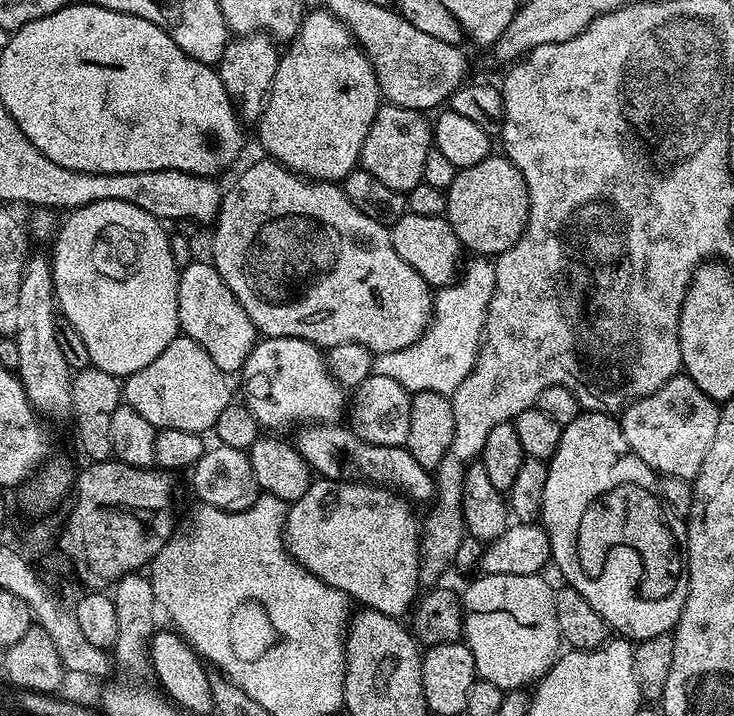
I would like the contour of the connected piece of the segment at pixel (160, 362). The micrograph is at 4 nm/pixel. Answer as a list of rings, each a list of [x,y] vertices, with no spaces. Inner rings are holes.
[[[177,334],[170,346],[132,377],[125,379],[123,391],[127,393],[126,402],[136,408],[146,422],[157,428],[177,428],[191,432],[207,433],[218,422],[218,414],[233,403],[232,388],[228,385],[229,373],[218,370],[210,354],[198,346],[189,336]],[[128,392],[132,392],[128,396]]]

